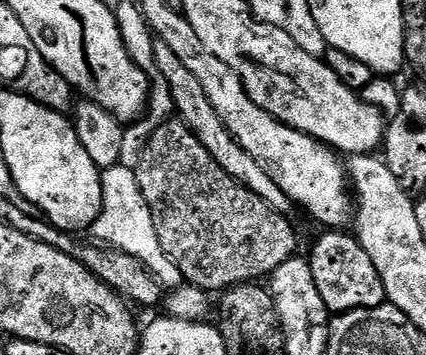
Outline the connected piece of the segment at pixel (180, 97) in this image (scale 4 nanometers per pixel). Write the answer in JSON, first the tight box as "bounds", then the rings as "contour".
{"bounds":[154,42,296,214],"contour":[[[161,42],[155,43],[154,53],[156,54],[156,66],[160,66],[160,74],[164,74],[164,78],[170,83],[177,119],[189,126],[192,134],[196,134],[196,138],[204,146],[204,150],[208,150],[208,154],[212,154],[212,158],[220,162],[224,174],[232,174],[232,178],[236,178],[248,190],[252,190],[252,194],[264,198],[264,202],[268,202],[272,210],[283,214],[295,211],[296,205],[293,200],[290,200],[289,195],[284,194],[284,190],[280,190],[276,182],[272,182],[272,178],[259,166],[256,158],[252,158],[252,154],[248,154],[248,150],[244,150],[244,146],[240,146],[236,138],[232,138],[224,122],[220,122],[220,114],[216,114],[216,106],[208,102],[208,94],[204,94],[204,86],[200,86],[196,74],[192,74],[192,70],[188,70],[188,66],[184,66],[184,62],[176,58],[174,51]]]}

